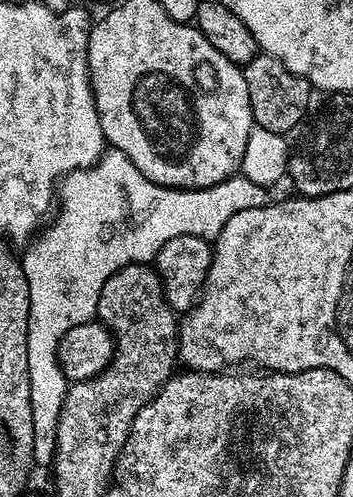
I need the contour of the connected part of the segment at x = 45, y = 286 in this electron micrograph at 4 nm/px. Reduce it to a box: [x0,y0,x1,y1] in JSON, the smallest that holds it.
[21,148,268,466]

